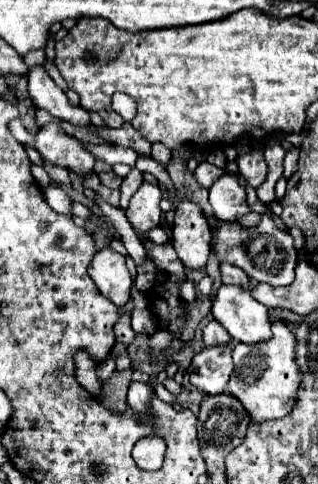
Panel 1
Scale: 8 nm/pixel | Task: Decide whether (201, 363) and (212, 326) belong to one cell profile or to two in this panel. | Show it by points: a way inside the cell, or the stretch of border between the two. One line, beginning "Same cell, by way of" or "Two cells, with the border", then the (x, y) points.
Two cells, with the border (202, 346), (212, 347), (232, 343)

